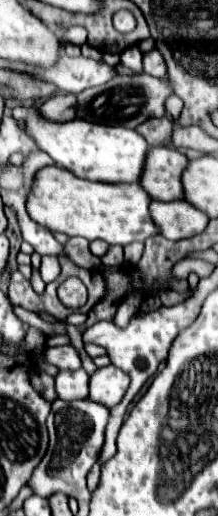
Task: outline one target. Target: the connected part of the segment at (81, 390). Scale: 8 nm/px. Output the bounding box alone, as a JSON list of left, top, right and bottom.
[55,369,89,401]

